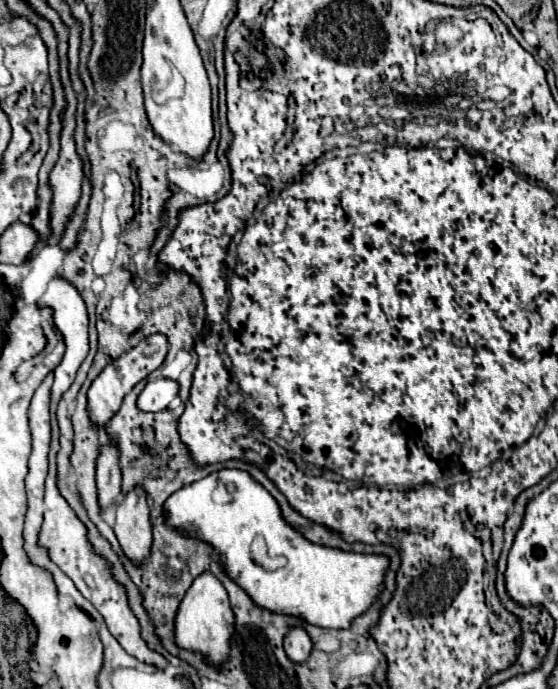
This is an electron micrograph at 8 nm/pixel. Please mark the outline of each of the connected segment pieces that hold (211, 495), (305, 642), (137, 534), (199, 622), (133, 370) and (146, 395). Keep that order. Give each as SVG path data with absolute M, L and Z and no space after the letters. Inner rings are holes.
M224 468L218 472L208 474L206 478L192 482L178 492L174 492L166 504L166 522L170 526L186 526L190 530L198 532L198 538L208 542L214 548L214 554L224 562L228 576L262 608L280 612L280 614L298 614L308 624L322 626L322 628L348 628L354 618L364 614L372 602L380 596L380 590L384 590L384 578L390 566L390 558L382 554L356 554L356 552L344 552L338 548L320 546L314 542L308 542L296 528L292 528L288 522L284 522L284 516L280 514L278 502L260 486L246 470L238 468ZM256 534L262 534L268 544L270 556L286 556L288 564L282 570L266 572L262 566L256 566L250 556L250 544Z
M294 626L284 636L284 650L286 650L290 660L304 662L310 656L310 652L312 652L312 638L308 636L308 632L304 628Z
M134 486L122 498L116 512L114 534L130 560L142 562L148 558L152 546L152 522L148 492L144 486Z
M200 574L190 590L186 592L178 614L176 614L176 644L188 650L198 650L206 656L206 660L214 666L220 666L228 658L228 640L234 630L234 614L228 602L228 594L222 582L212 574Z
M152 334L142 338L130 352L122 354L120 358L116 358L116 362L108 364L100 376L92 382L90 390L88 390L88 410L90 410L90 418L96 426L104 426L114 412L120 408L122 398L140 382L144 380L148 374L152 374L156 368L162 366L164 358L168 354L168 338L164 334Z
M160 378L160 380L148 382L138 398L138 408L144 412L164 410L176 398L178 390L180 390L180 384L170 378Z

